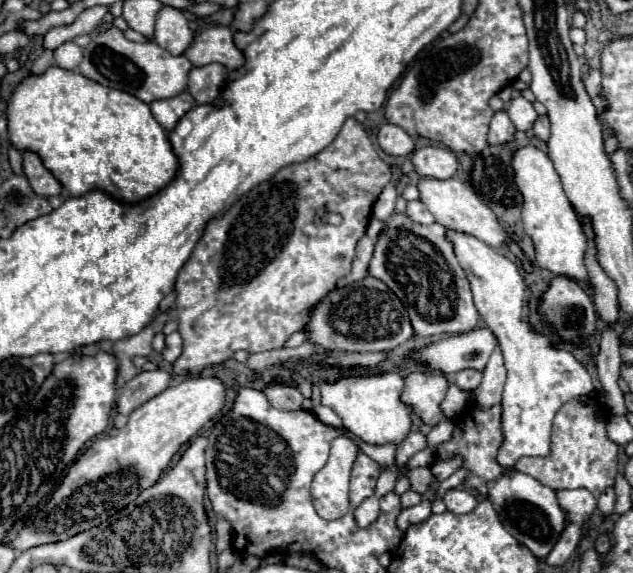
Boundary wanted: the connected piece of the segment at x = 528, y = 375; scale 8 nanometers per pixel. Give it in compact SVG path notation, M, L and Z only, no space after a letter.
M448 229L448 239L454 245L454 253L456 253L462 269L466 271L466 277L468 277L472 293L474 293L474 305L476 305L480 317L484 319L488 329L492 329L492 333L496 333L496 339L500 343L502 355L504 355L504 365L506 365L506 371L508 371L508 379L506 379L504 393L502 393L502 433L504 433L504 441L500 445L500 453L496 455L496 461L504 469L506 467L510 469L524 455L546 457L550 453L550 429L552 429L552 419L554 419L556 411L570 399L576 399L580 395L590 395L594 391L592 377L586 371L586 367L580 361L574 359L574 355L570 351L554 347L550 337L534 331L532 325L528 321L524 321L522 307L524 307L526 285L524 285L524 281L518 273L518 267L510 259L506 259L500 251L484 245L480 239L472 237L472 235L464 235L464 233L456 233L456 231Z

